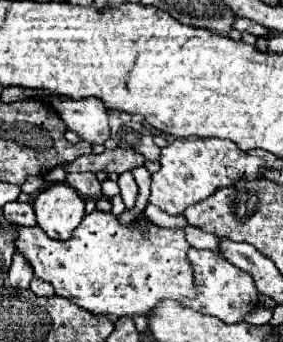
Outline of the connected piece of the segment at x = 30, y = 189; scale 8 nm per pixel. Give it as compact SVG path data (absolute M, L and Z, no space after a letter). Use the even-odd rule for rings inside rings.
M35 175L35 177L25 179L25 183L21 185L21 191L27 193L27 195L35 195L39 189L43 189L43 185L45 185L43 177L41 177L41 175Z

